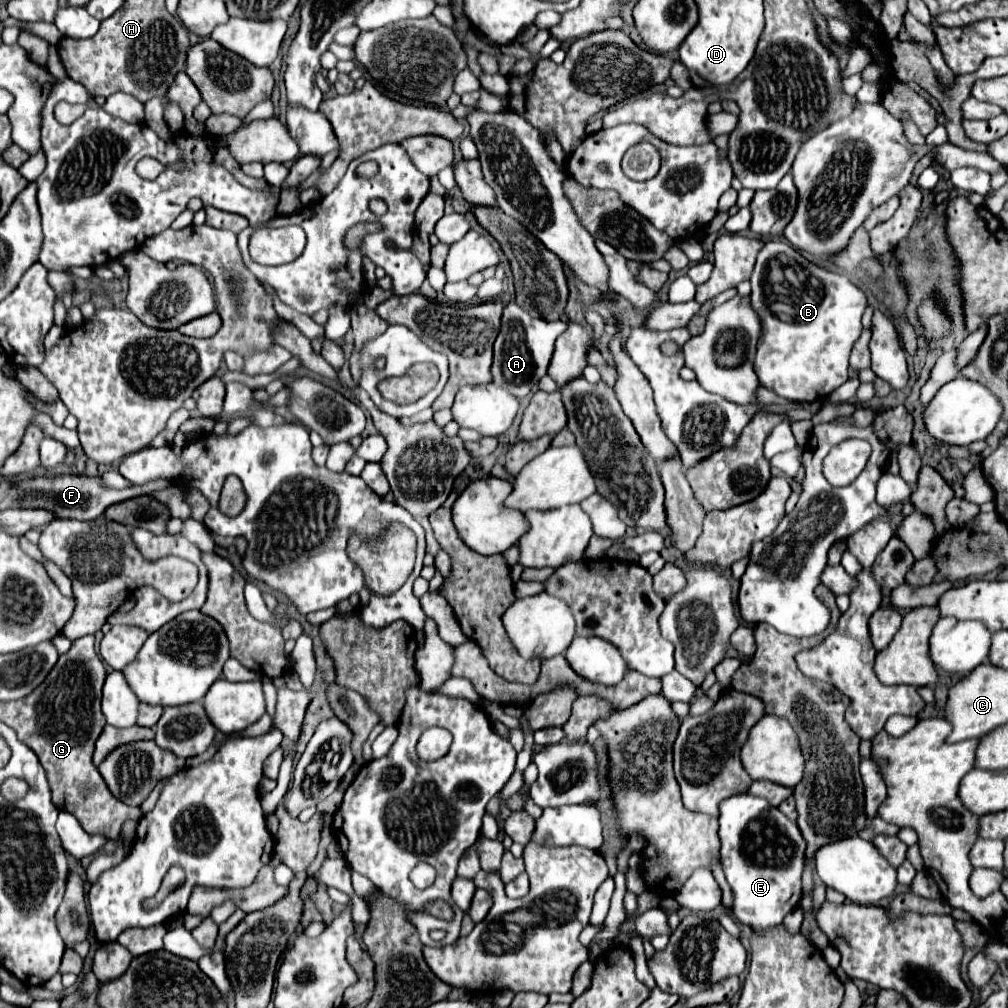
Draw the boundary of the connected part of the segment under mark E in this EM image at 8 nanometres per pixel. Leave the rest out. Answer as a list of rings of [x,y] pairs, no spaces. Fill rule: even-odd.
[[[750,793],[734,795],[722,801],[718,823],[722,869],[734,891],[732,915],[754,931],[780,925],[786,913],[798,907],[802,897],[806,843],[798,825],[776,807],[770,807],[766,799]]]

